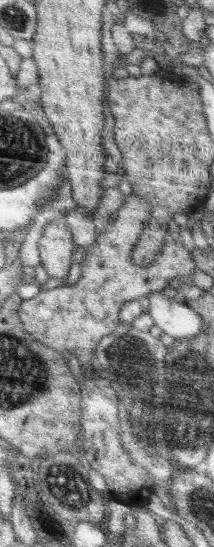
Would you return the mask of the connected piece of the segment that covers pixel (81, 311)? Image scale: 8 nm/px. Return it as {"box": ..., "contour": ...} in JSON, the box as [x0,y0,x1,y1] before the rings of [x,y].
{"box":[18,194,198,371],"contour":[[[131,194],[117,210],[114,223],[99,232],[93,244],[85,245],[89,256],[79,264],[82,277],[71,287],[57,287],[39,291],[37,296],[20,305],[18,316],[22,327],[38,342],[62,353],[68,350],[75,354],[84,371],[92,369],[91,354],[97,344],[109,334],[121,328],[118,315],[123,304],[128,301],[143,301],[153,292],[161,292],[169,287],[173,279],[187,279],[198,269],[191,259],[189,250],[171,237],[165,236],[162,252],[148,266],[137,265],[131,257],[147,219],[151,218],[150,204],[141,196]]]}

